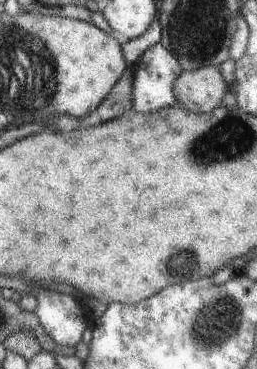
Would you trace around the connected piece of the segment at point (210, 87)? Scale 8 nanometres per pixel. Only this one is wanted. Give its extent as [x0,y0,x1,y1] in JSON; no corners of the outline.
[172,66,228,112]

